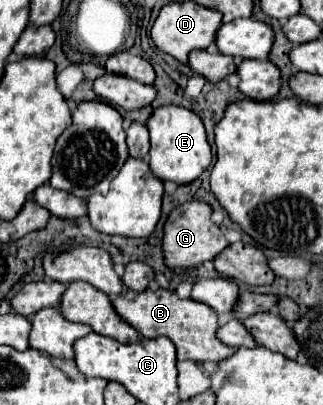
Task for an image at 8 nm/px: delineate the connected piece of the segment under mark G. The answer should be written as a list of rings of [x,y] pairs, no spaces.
[[[185,202],[171,210],[167,222],[165,222],[165,234],[163,234],[163,260],[165,266],[175,268],[195,268],[207,260],[213,260],[215,254],[223,252],[229,242],[223,236],[223,230],[217,224],[211,224],[209,220],[211,208],[205,202]]]

